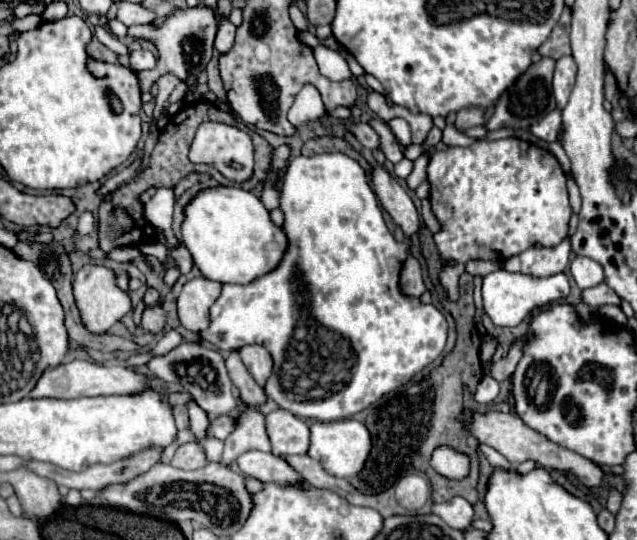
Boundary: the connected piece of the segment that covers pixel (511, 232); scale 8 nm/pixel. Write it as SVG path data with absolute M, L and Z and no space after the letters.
M526 139L476 141L470 147L448 147L428 161L430 203L442 225L434 235L442 259L440 283L450 301L458 301L458 279L468 261L510 259L536 243L554 247L568 233L572 215L566 175L558 159Z

